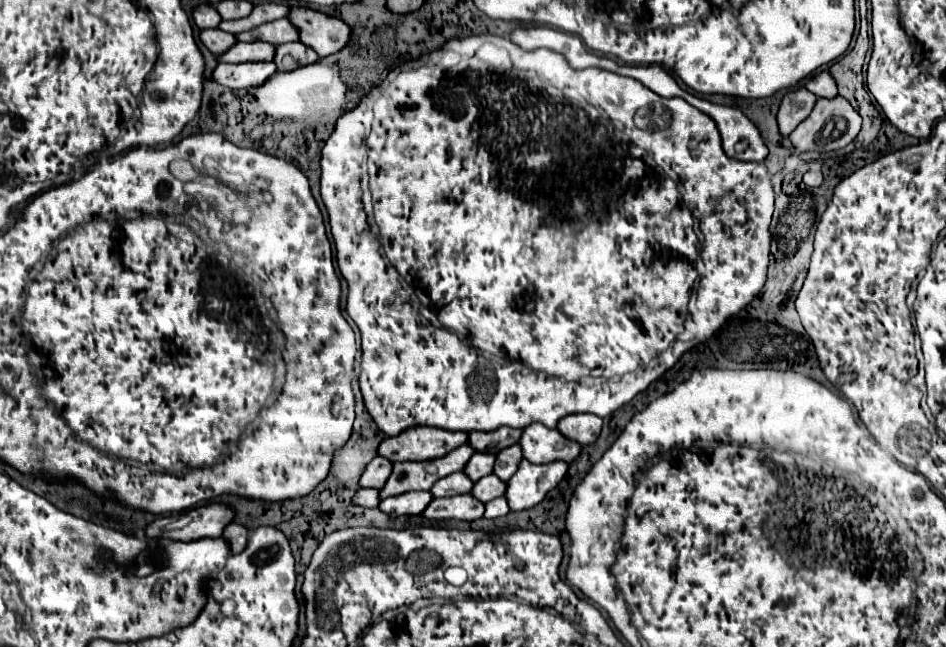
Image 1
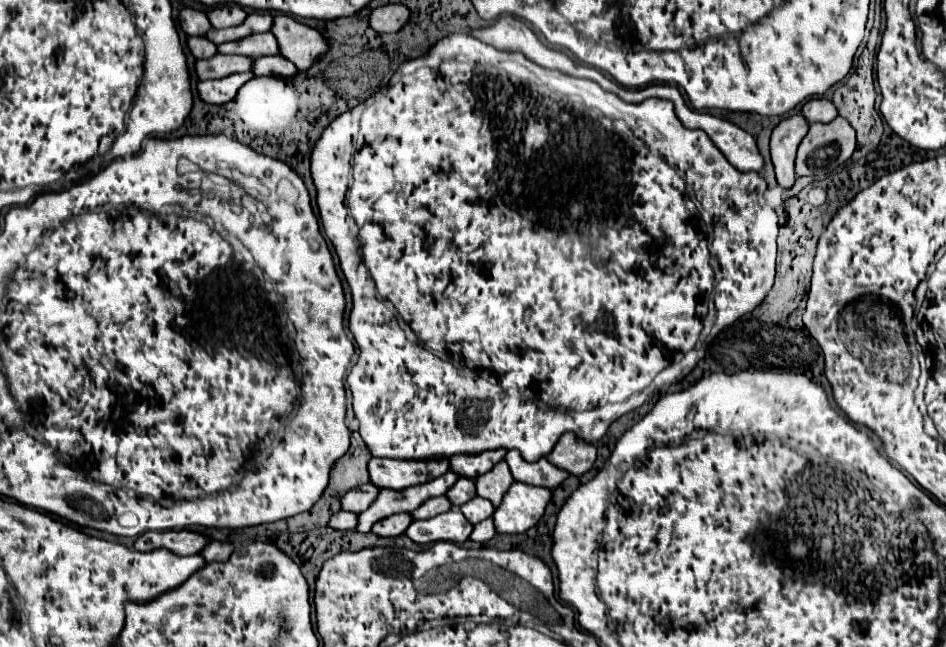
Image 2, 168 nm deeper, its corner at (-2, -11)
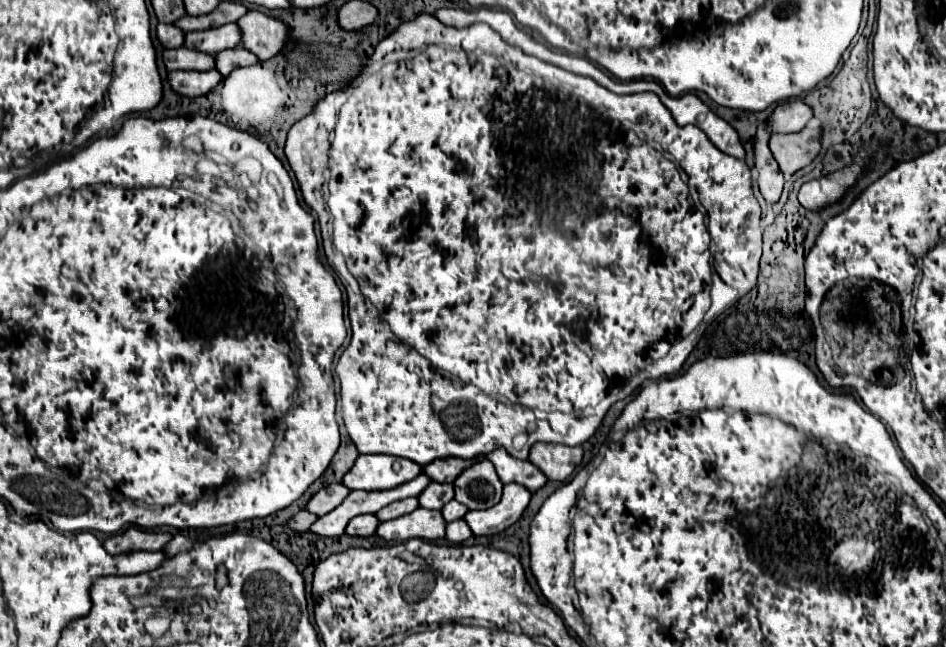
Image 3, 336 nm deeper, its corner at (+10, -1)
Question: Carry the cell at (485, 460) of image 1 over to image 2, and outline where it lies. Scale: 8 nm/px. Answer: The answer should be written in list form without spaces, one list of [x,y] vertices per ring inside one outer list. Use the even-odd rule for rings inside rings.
[[[459,478],[457,484],[447,492],[447,496],[449,500],[453,500],[453,508],[459,508],[475,496],[475,482],[469,478]]]

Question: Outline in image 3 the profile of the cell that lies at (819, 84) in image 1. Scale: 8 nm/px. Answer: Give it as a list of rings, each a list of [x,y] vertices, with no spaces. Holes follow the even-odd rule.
[[[793,100],[779,104],[775,112],[769,116],[769,124],[773,134],[777,132],[797,132],[809,124],[813,118],[813,108],[803,100]]]

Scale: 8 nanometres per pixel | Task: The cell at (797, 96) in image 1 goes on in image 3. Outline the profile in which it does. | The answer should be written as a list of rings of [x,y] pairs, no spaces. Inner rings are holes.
[[[761,122],[755,136],[755,168],[759,172],[759,190],[767,202],[777,202],[783,190],[783,174],[773,152],[769,150],[769,124]]]

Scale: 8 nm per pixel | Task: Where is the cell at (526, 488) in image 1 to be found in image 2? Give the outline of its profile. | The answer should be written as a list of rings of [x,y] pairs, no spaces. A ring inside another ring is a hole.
[[[515,482],[501,506],[493,514],[497,534],[523,534],[539,522],[545,506],[551,500],[551,490],[535,488],[529,484]]]

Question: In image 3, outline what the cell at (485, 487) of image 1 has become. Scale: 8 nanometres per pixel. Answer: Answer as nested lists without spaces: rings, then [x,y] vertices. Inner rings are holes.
[[[451,500],[451,502],[447,502],[447,506],[443,506],[441,512],[443,512],[443,518],[447,518],[447,522],[453,522],[467,514],[467,506],[457,500]]]

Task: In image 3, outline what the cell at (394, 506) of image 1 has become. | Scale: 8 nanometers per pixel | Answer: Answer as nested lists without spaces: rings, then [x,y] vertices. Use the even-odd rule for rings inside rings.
[[[363,514],[363,516],[353,518],[347,524],[345,532],[349,536],[373,536],[377,532],[377,526],[379,526],[379,520],[375,514]]]

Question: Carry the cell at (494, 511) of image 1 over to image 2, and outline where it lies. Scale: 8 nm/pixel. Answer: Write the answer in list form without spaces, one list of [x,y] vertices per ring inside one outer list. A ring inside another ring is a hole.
[[[487,518],[487,520],[483,520],[481,524],[473,526],[473,532],[471,532],[469,540],[471,540],[471,542],[477,542],[477,544],[485,544],[485,542],[489,542],[493,536],[495,536],[493,520]]]

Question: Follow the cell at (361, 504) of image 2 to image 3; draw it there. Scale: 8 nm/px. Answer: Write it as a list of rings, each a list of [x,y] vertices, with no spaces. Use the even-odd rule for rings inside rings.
[[[329,484],[327,488],[319,490],[307,504],[307,510],[317,514],[317,516],[325,516],[327,512],[335,510],[347,496],[349,496],[349,488],[343,484]]]

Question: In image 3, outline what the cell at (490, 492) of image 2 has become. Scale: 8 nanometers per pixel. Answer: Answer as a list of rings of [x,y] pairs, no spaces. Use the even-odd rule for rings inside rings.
[[[481,460],[463,470],[455,480],[455,500],[463,502],[469,510],[491,508],[501,500],[503,482],[489,460]]]

